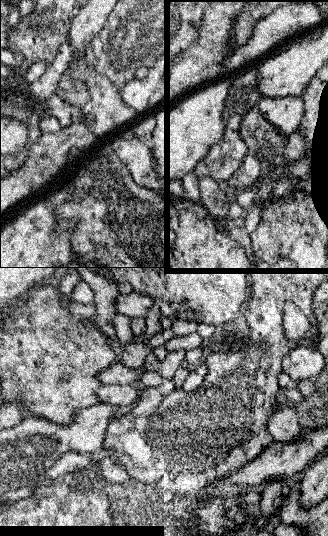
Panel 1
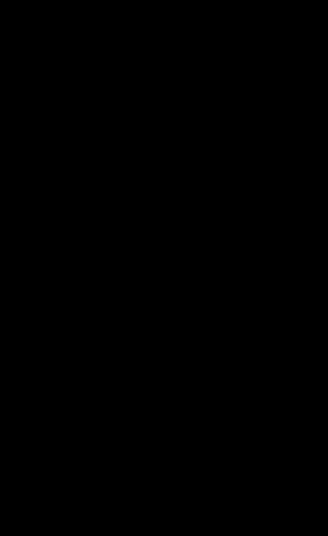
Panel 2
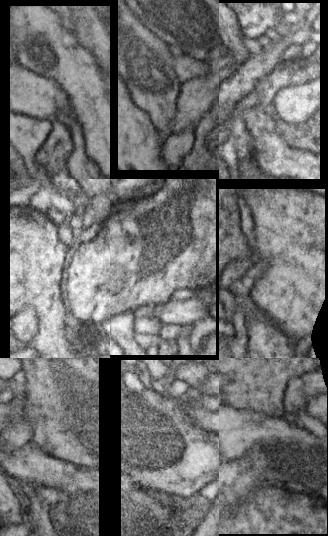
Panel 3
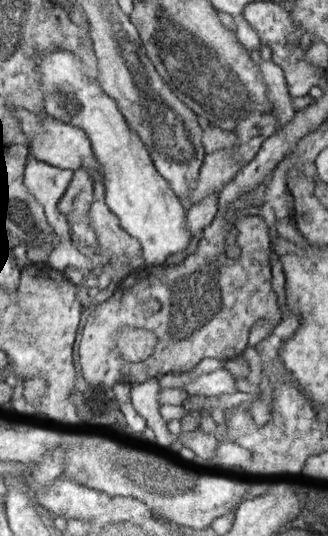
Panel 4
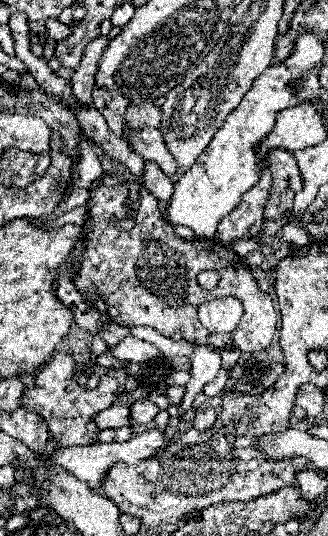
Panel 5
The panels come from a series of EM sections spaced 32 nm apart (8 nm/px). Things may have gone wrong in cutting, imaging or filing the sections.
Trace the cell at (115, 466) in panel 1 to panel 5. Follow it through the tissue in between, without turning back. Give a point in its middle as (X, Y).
(131, 525)

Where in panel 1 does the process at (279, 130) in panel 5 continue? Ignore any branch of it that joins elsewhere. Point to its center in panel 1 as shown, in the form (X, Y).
(284, 77)

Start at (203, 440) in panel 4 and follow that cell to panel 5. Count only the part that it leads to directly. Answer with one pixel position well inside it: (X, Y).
(143, 411)

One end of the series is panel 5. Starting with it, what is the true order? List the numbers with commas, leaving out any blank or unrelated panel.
5, 4, 3, 1

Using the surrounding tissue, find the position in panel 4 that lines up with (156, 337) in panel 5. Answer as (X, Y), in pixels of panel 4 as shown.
(197, 371)

